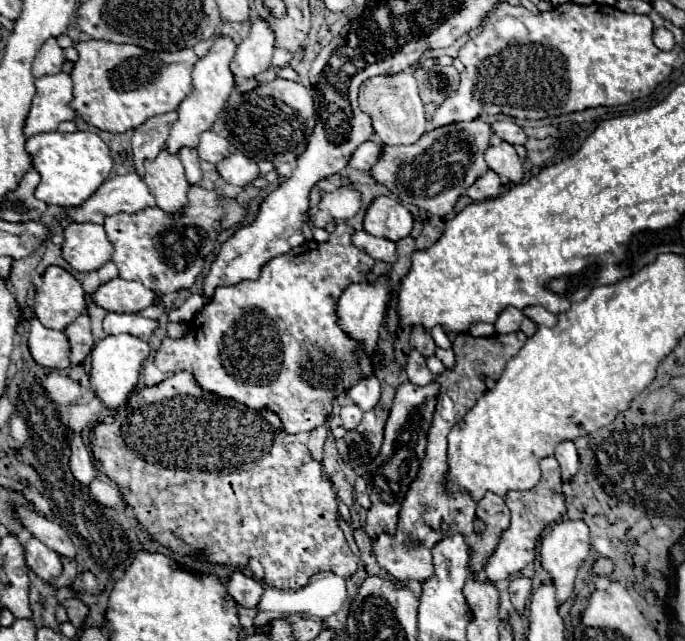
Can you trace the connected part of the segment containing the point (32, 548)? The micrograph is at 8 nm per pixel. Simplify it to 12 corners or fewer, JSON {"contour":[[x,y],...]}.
{"contour":[[38,538],[26,550],[28,568],[46,582],[62,574],[60,556]]}

